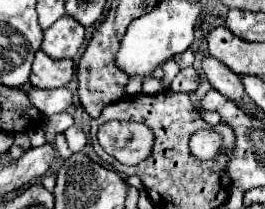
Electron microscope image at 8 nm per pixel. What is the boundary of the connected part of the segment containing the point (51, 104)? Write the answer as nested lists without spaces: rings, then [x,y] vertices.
[[[29,87],[27,97],[43,115],[55,115],[63,113],[71,105],[71,91],[67,89],[37,89]]]

